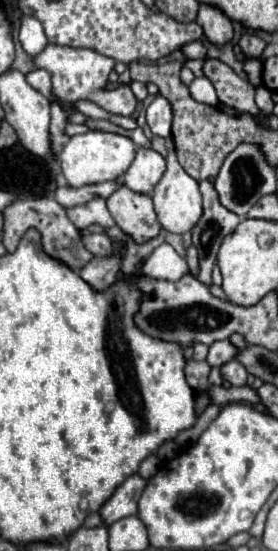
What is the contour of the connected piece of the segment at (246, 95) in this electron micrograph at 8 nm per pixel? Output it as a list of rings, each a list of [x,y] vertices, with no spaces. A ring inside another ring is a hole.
[[[206,59],[204,75],[212,81],[220,103],[244,113],[252,113],[254,117],[260,115],[260,109],[254,103],[254,85],[238,77],[228,65],[218,59]]]

